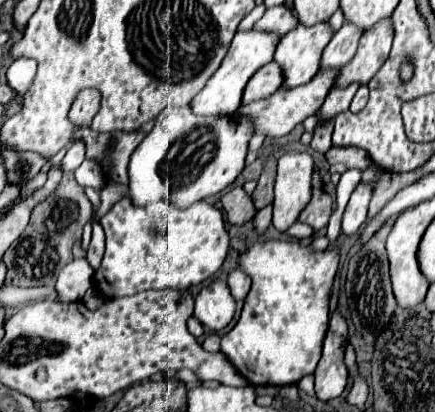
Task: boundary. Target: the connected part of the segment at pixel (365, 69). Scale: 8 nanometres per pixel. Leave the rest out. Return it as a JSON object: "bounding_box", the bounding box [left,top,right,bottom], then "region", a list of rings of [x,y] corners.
{"bounding_box":[334,19,394,89],"region":[[[390,19],[380,21],[378,25],[374,25],[374,29],[366,31],[360,39],[354,59],[340,69],[334,81],[334,89],[344,89],[352,83],[368,83],[388,59],[392,37],[394,37],[394,27]]]}

